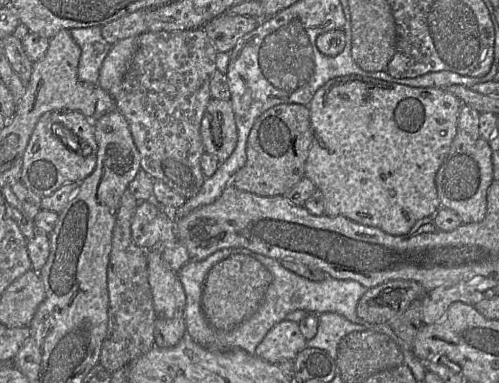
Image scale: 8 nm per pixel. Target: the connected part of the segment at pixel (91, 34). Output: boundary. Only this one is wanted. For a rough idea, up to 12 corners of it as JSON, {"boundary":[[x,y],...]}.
{"boundary":[[100,26],[69,31],[81,49],[80,80],[97,85],[111,44]]}

